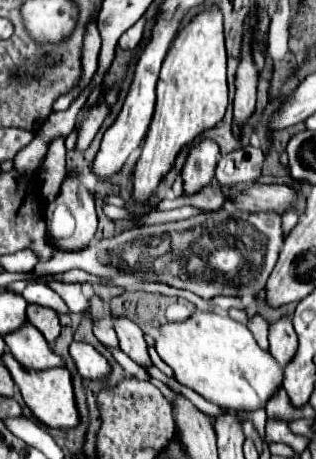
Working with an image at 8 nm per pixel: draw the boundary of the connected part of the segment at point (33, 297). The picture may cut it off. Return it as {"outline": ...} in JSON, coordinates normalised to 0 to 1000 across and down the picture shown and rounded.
{"outline":[[[85,619],[85,627],[66,641],[85,658],[111,658],[149,671],[168,671],[174,680],[218,680],[206,658],[193,654],[193,645],[180,636],[168,636],[168,627],[155,627],[149,619]]]}

